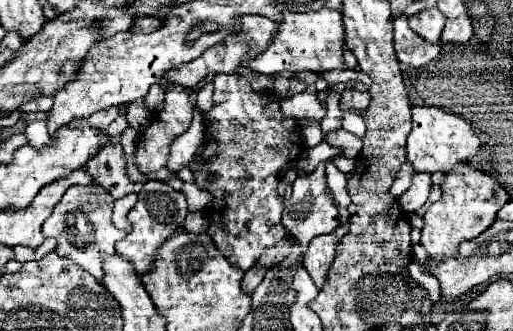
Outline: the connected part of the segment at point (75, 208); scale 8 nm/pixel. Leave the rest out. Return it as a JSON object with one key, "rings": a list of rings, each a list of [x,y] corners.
{"rings":[[[96,183],[90,185],[74,185],[70,191],[64,193],[62,201],[54,207],[54,213],[44,221],[42,233],[46,237],[56,237],[58,255],[66,255],[74,259],[80,267],[92,269],[92,275],[96,279],[102,279],[102,253],[114,253],[116,241],[126,237],[126,231],[120,231],[112,223],[112,205],[114,199],[112,195],[104,189],[98,187]]]}

